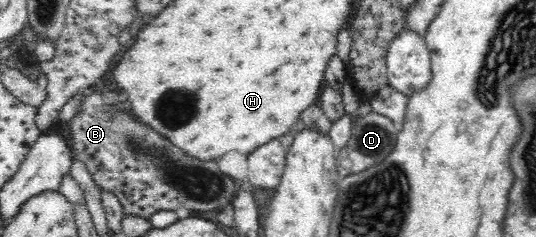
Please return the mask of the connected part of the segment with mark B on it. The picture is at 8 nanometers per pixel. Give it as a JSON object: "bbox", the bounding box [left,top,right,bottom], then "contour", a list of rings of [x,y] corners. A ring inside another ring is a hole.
{"bbox":[62,90,235,219],"contour":[[[90,90],[83,95],[77,106],[75,117],[62,125],[73,159],[83,161],[91,173],[100,192],[110,192],[119,200],[124,216],[139,216],[149,219],[153,214],[163,211],[181,210],[187,208],[194,216],[195,212],[209,212],[215,208],[227,206],[235,194],[235,182],[225,176],[215,162],[199,160],[185,154],[181,148],[175,148],[171,140],[147,128],[135,114],[119,110],[113,106],[116,95],[114,92]]]}

